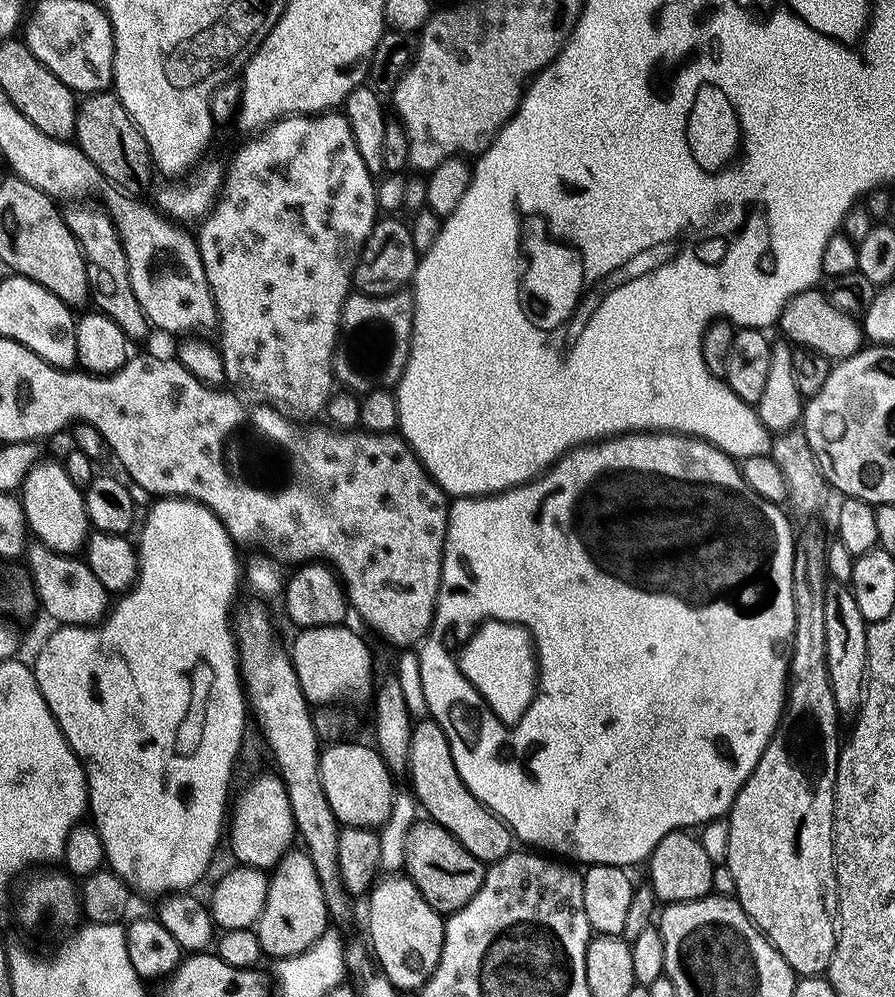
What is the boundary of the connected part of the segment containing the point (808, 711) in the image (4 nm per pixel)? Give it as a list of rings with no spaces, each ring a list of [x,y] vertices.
[[[814,528],[801,531],[796,545],[796,556],[794,560],[794,574],[792,575],[792,597],[795,602],[795,626],[794,634],[790,641],[790,655],[788,656],[788,687],[784,701],[784,715],[780,718],[780,724],[776,733],[770,738],[766,750],[762,750],[762,758],[754,766],[754,770],[746,778],[746,782],[738,790],[738,794],[732,803],[732,811],[726,817],[726,833],[728,835],[728,850],[726,866],[730,874],[734,874],[735,899],[740,901],[752,923],[764,933],[771,944],[776,947],[778,954],[796,973],[797,977],[819,977],[827,973],[828,964],[836,949],[836,938],[838,935],[838,905],[836,902],[836,854],[832,851],[832,823],[836,817],[836,763],[840,760],[840,749],[842,747],[842,732],[840,736],[841,717],[836,711],[834,694],[828,677],[826,666],[826,634],[825,618],[823,617],[823,599],[828,585],[827,575],[827,547],[821,534]]]

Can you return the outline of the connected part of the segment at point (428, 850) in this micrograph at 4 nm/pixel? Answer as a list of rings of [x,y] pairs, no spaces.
[[[418,818],[410,826],[406,834],[406,850],[404,851],[403,871],[408,872],[411,887],[434,906],[441,914],[451,914],[462,910],[478,894],[484,881],[486,865],[483,860],[474,858],[450,830],[446,830],[437,820]]]

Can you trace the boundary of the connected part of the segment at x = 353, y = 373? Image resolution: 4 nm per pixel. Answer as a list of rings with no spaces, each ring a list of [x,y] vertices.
[[[401,290],[390,294],[389,296],[368,296],[364,292],[353,291],[344,299],[344,308],[340,311],[340,336],[342,337],[342,346],[337,347],[334,353],[334,380],[341,389],[347,390],[353,394],[363,394],[373,392],[379,388],[395,389],[400,383],[402,374],[408,365],[408,355],[412,349],[412,329],[414,327],[414,296],[412,300],[411,291]]]

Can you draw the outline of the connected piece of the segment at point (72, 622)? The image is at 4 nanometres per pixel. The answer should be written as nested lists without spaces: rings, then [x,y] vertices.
[[[39,542],[26,548],[26,567],[36,587],[36,597],[42,612],[60,626],[91,626],[100,623],[110,611],[110,593],[83,559],[67,552],[55,552]]]

